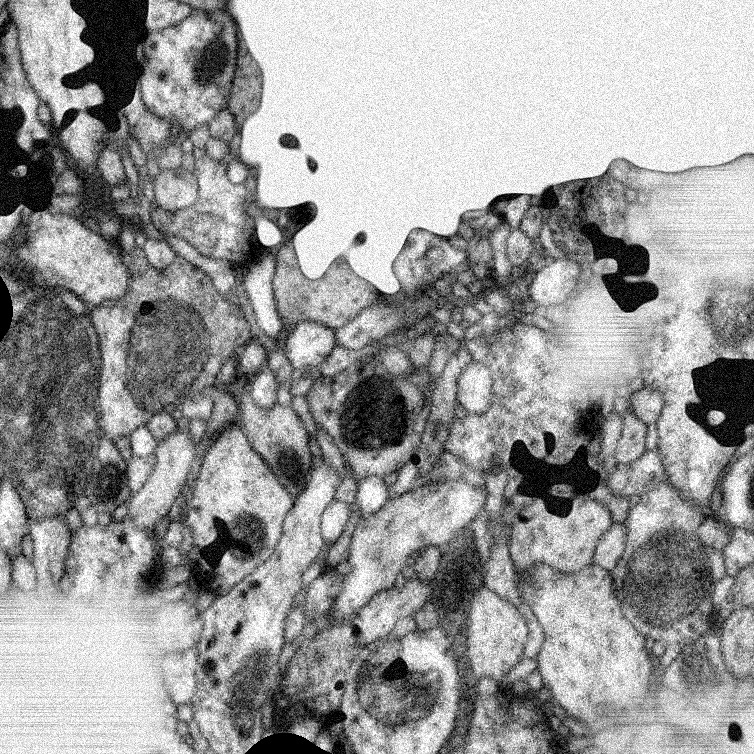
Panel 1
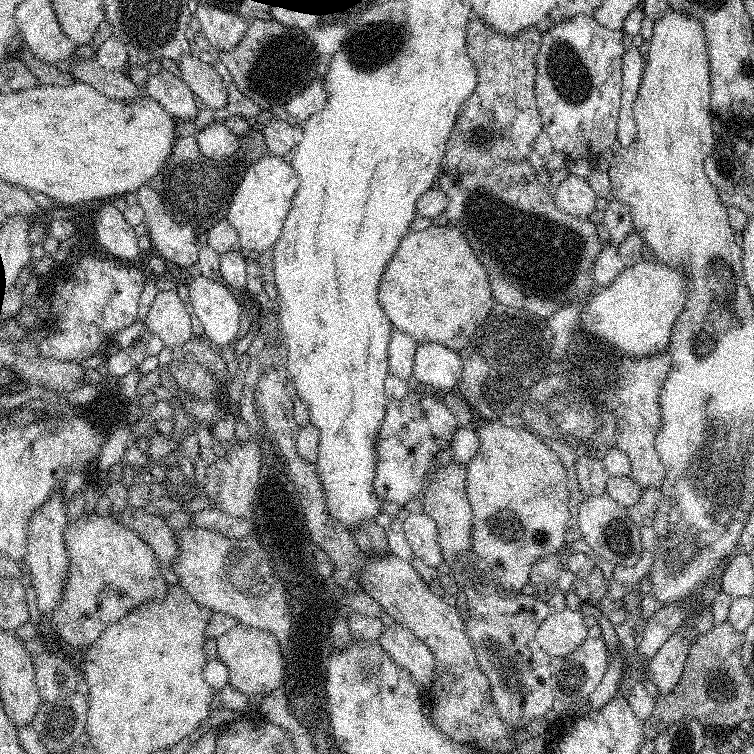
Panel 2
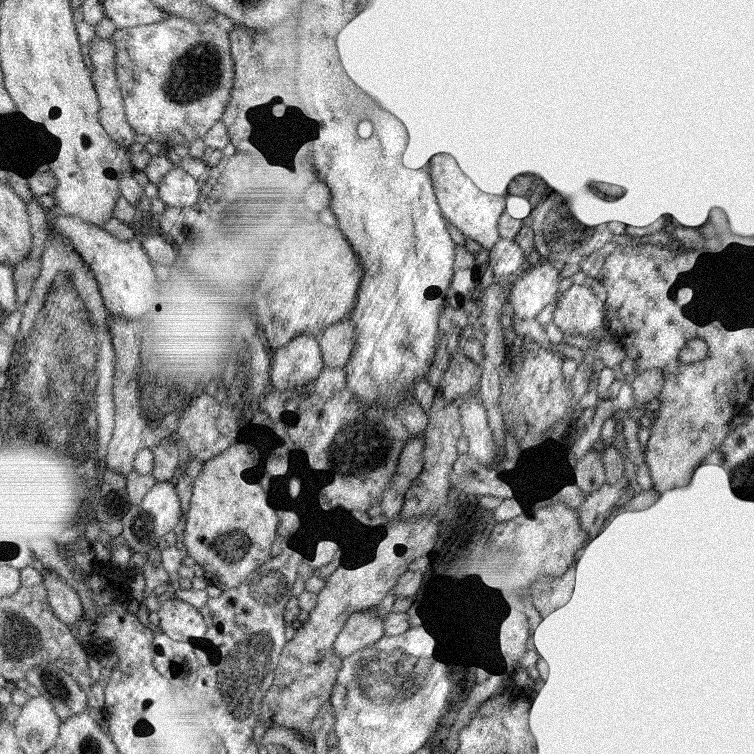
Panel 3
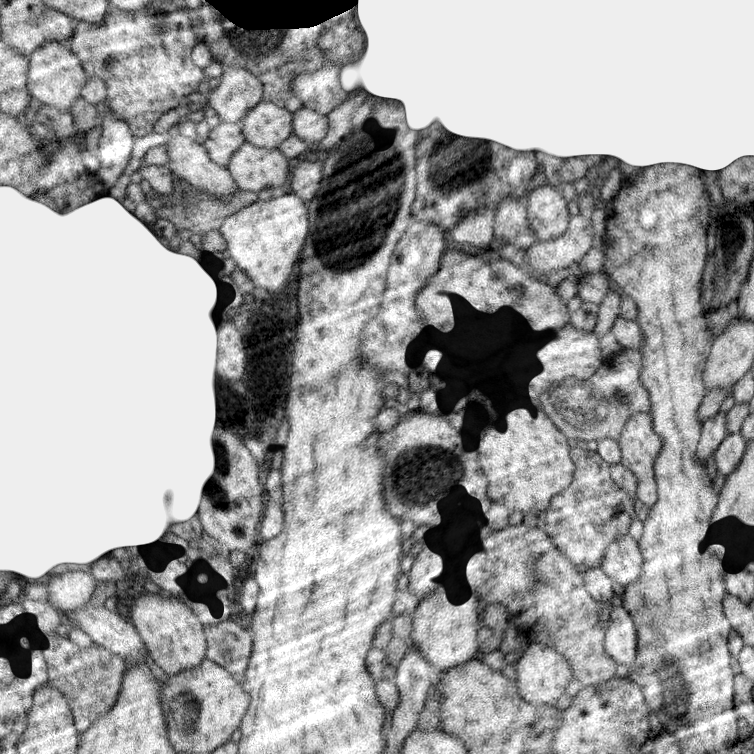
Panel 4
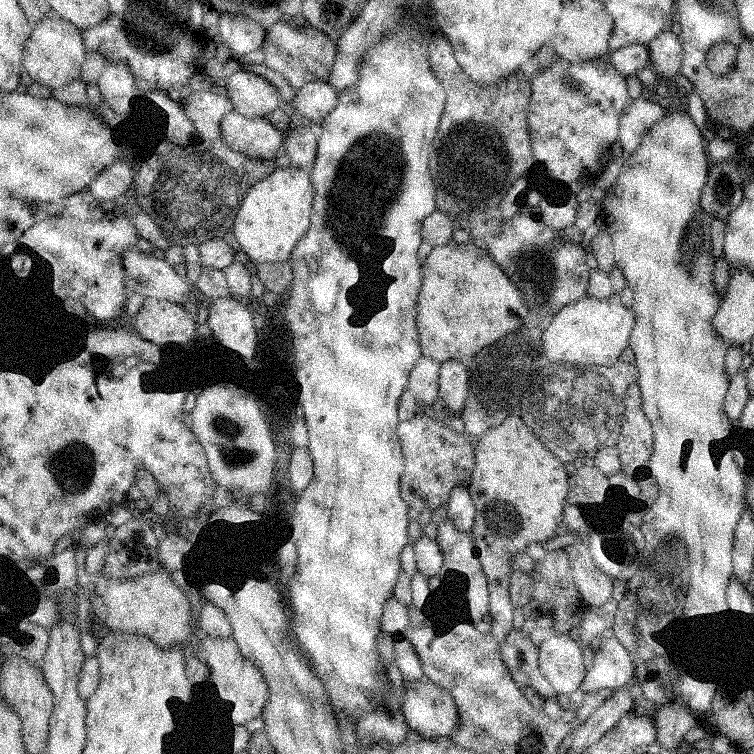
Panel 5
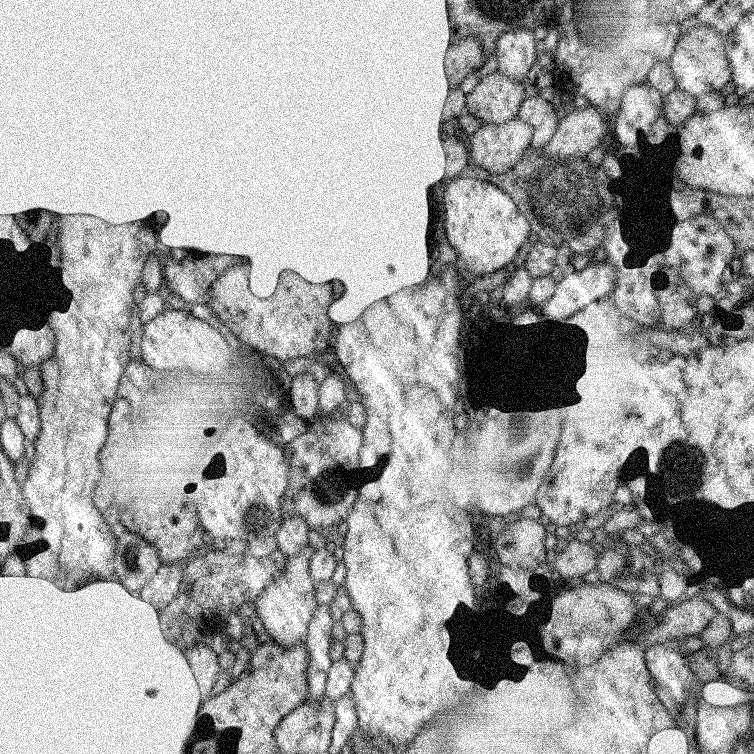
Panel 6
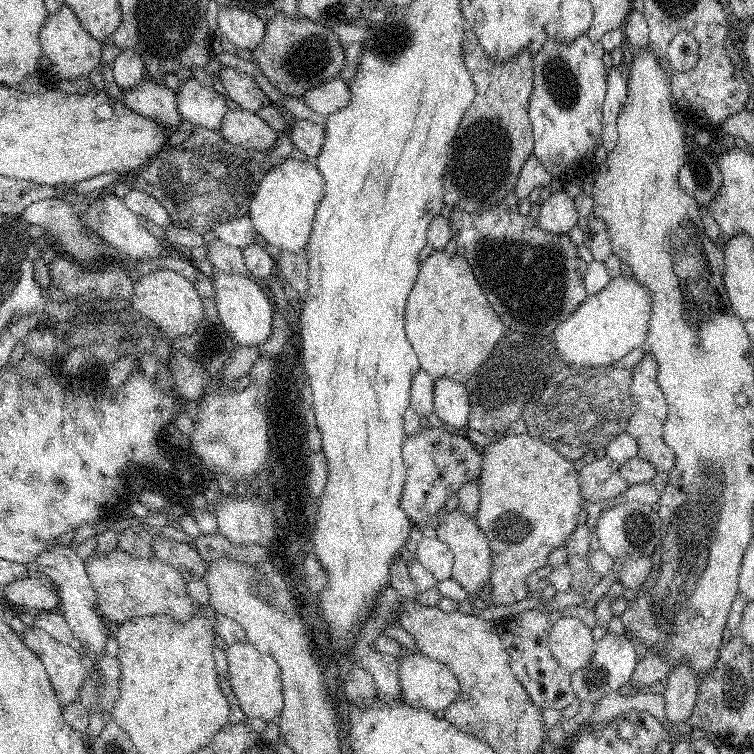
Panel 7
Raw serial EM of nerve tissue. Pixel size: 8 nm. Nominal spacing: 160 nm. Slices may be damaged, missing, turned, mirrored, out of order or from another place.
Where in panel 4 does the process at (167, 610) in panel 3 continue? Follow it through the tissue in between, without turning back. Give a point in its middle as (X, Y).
(543, 677)

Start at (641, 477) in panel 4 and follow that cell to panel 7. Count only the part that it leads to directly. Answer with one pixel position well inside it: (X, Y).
(646, 422)

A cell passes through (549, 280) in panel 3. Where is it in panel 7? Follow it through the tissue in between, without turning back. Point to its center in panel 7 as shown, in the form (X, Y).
(250, 316)

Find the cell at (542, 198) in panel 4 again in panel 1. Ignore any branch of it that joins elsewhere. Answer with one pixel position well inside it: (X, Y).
(176, 189)

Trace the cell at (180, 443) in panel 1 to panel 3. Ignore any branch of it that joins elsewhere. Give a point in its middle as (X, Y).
(144, 523)

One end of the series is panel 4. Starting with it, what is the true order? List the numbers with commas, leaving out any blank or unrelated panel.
4, 6, 5, 7, 2, 3, 1

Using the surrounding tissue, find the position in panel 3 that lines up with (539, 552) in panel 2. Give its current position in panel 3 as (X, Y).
(208, 560)

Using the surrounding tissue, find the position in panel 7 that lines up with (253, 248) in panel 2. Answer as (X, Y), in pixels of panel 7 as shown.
(282, 239)

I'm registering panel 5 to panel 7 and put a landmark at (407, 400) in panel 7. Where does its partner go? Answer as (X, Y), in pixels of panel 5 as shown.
(408, 374)

